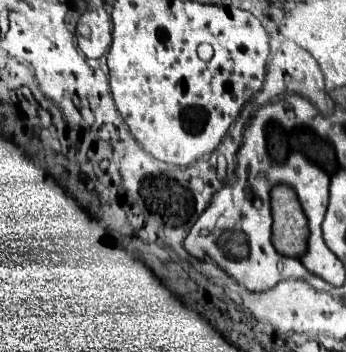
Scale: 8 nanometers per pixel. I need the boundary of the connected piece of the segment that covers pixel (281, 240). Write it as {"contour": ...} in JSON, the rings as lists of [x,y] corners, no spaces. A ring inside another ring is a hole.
{"contour":[[[276,186],[272,190],[272,244],[284,256],[300,258],[308,246],[308,220],[302,206],[288,186]]]}

